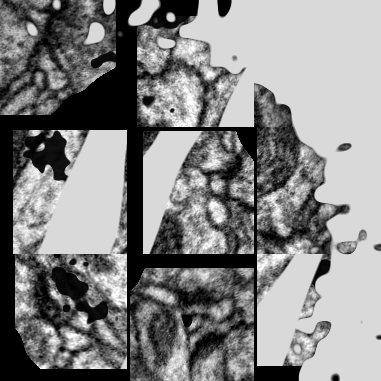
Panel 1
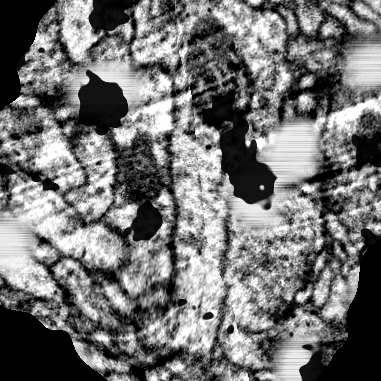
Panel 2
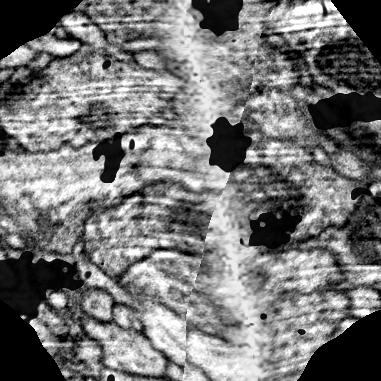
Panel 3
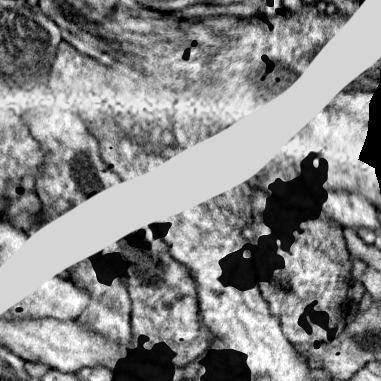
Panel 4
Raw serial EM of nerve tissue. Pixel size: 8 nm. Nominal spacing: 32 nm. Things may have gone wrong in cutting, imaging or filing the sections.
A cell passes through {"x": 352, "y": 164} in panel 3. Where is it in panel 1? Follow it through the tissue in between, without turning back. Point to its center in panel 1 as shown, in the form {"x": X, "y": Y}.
{"x": 218, "y": 214}

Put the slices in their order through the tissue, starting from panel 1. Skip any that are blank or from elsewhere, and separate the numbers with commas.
1, 2, 4, 3

